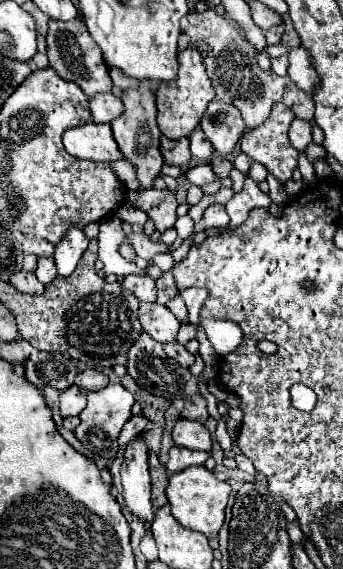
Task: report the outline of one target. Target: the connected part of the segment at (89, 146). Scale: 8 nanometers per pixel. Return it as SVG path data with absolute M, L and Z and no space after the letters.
M85 123L63 133L63 145L69 155L87 161L117 161L121 151L117 151L117 141L109 123Z

